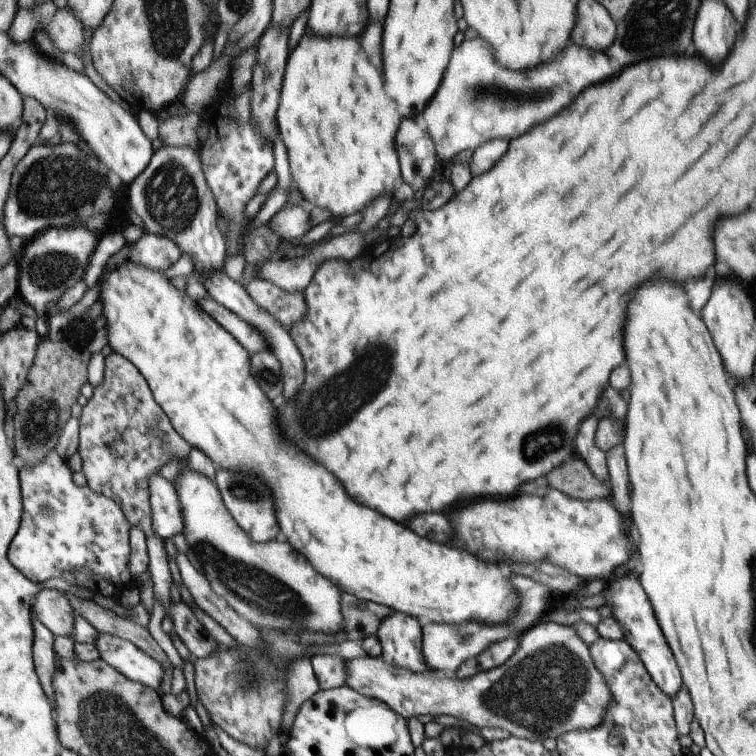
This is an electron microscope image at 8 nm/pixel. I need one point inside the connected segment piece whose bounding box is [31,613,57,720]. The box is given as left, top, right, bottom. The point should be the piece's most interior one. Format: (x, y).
(44, 656)

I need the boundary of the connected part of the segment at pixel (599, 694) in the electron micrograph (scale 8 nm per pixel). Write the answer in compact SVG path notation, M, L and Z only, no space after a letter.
M538 622L538 626L522 634L520 648L506 664L489 671L480 671L465 679L449 678L438 669L414 672L404 667L400 668L387 663L382 655L347 659L345 665L346 685L360 694L381 700L407 720L426 716L426 714L435 717L447 714L464 720L478 729L494 726L494 728L508 730L512 737L528 739L532 742L542 743L547 738L557 739L561 734L570 731L596 728L605 719L613 699L610 687L595 667L589 646L582 641L574 625Z

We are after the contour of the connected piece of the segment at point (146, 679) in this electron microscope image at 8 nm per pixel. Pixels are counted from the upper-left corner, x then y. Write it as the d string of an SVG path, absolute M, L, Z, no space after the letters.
M99 633L94 644L99 650L99 658L107 662L114 670L156 692L160 690L164 670L157 660L142 652L141 648L108 633Z

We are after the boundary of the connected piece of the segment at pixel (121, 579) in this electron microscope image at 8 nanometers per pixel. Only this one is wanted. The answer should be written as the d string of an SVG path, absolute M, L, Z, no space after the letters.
M55 450L36 465L23 464L19 468L23 513L7 552L10 562L35 583L63 578L70 584L90 587L94 594L117 599L131 578L128 567L132 526L124 511L90 487L76 486L72 481L74 470Z

